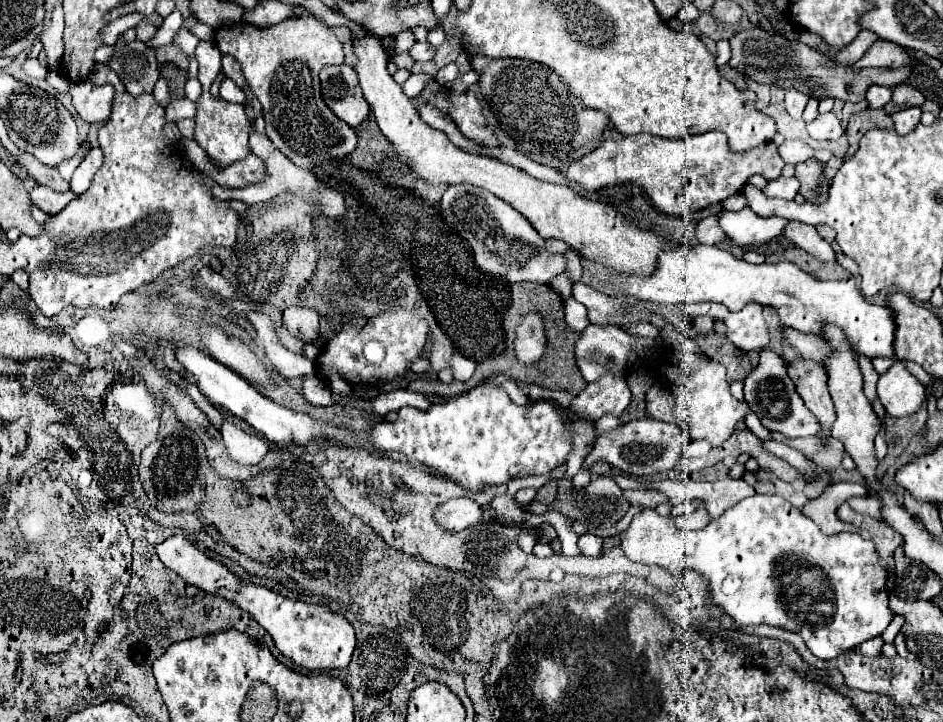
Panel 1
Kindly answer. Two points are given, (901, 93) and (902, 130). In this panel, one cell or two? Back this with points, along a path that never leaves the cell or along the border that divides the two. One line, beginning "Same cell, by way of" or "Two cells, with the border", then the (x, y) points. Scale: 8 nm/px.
Two cells, with the border (891, 115), (892, 113), (900, 109), (922, 107)

